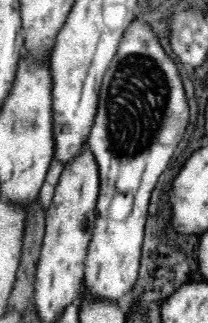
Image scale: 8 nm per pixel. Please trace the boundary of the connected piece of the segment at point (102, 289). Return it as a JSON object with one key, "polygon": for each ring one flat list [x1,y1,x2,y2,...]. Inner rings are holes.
{"polygon":[[135,17,123,31,117,52,100,84,97,114,91,126,88,144,100,171,100,193,96,204,96,222,85,260,84,282,93,295,118,300,133,289,140,268,146,220,151,194,159,176,165,172,175,148,189,124,189,106,179,69,161,45,157,32,143,17]]}

